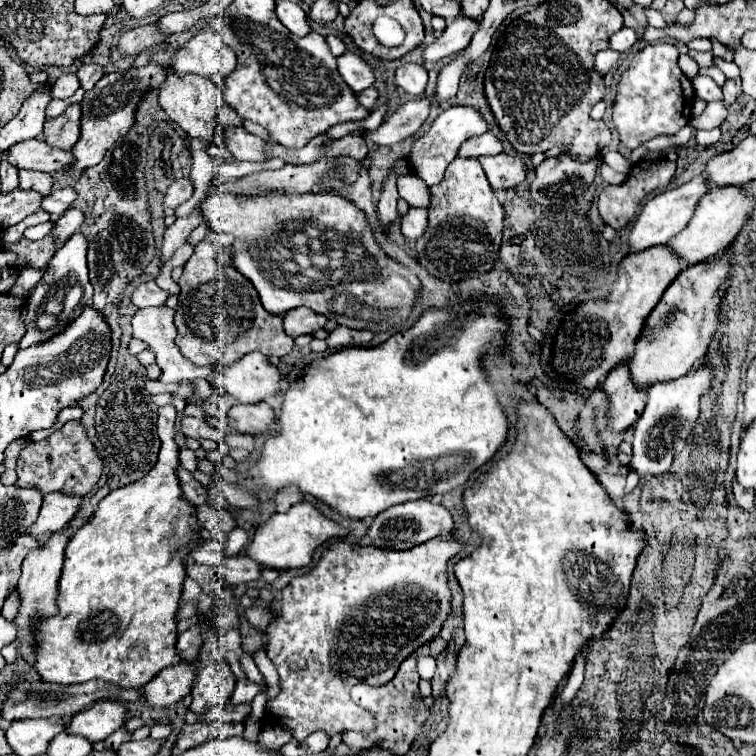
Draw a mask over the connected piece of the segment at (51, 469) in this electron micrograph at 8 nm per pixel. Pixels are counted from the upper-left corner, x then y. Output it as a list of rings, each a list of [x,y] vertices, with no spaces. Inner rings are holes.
[[[66,422],[60,430],[54,430],[42,442],[30,442],[18,458],[18,486],[38,488],[42,494],[48,492],[68,492],[86,496],[94,490],[102,476],[104,462],[96,452],[94,442],[88,438],[86,426],[82,422]]]

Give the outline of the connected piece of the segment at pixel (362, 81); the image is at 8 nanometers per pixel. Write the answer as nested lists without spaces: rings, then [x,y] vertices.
[[[346,52],[338,58],[338,72],[342,74],[344,82],[354,90],[354,92],[362,92],[366,88],[370,88],[376,80],[374,76],[374,68],[360,56]]]

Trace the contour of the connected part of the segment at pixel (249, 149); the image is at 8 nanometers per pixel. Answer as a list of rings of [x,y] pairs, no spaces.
[[[226,128],[222,132],[222,140],[226,140],[226,146],[236,160],[266,162],[266,148],[262,148],[264,140],[244,128]]]

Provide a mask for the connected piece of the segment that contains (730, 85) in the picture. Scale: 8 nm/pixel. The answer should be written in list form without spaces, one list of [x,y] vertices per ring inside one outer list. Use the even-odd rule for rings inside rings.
[[[736,78],[736,80],[726,80],[724,86],[722,86],[722,90],[724,90],[724,102],[726,102],[726,104],[732,104],[732,102],[742,94],[740,78]]]

